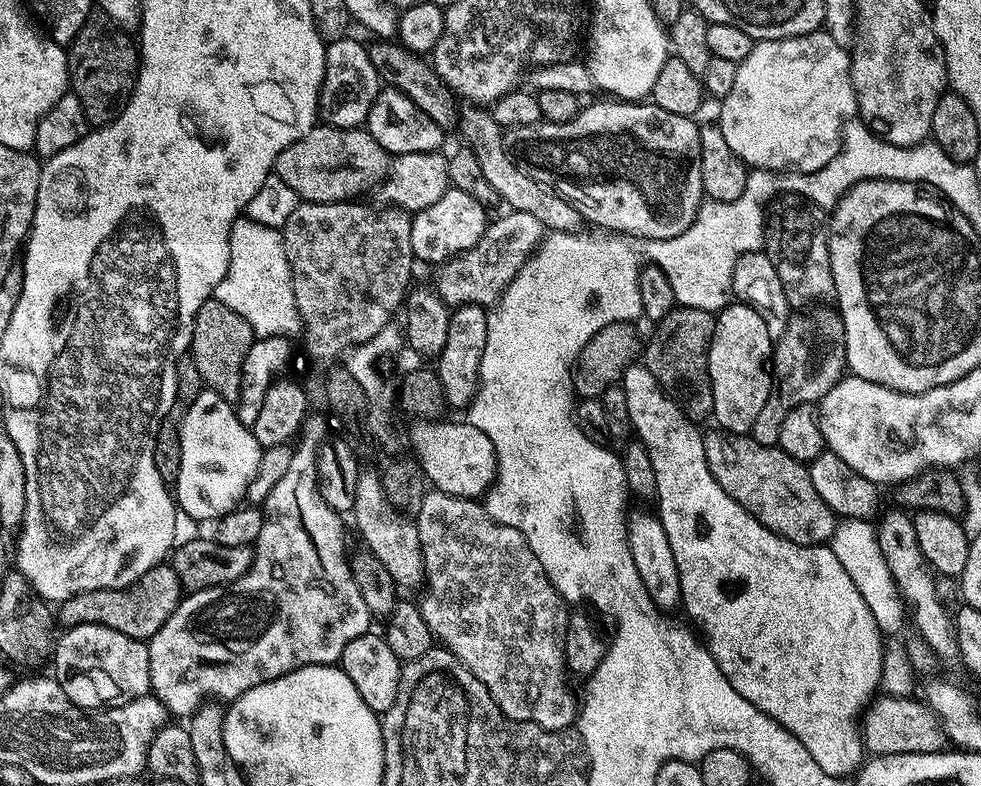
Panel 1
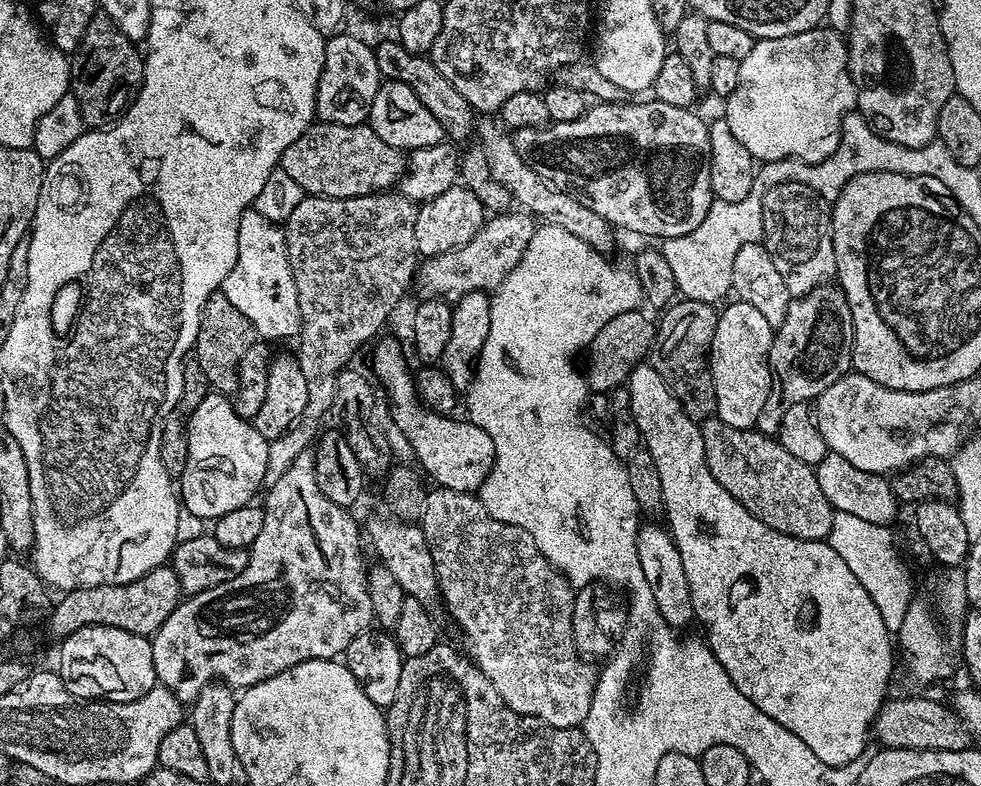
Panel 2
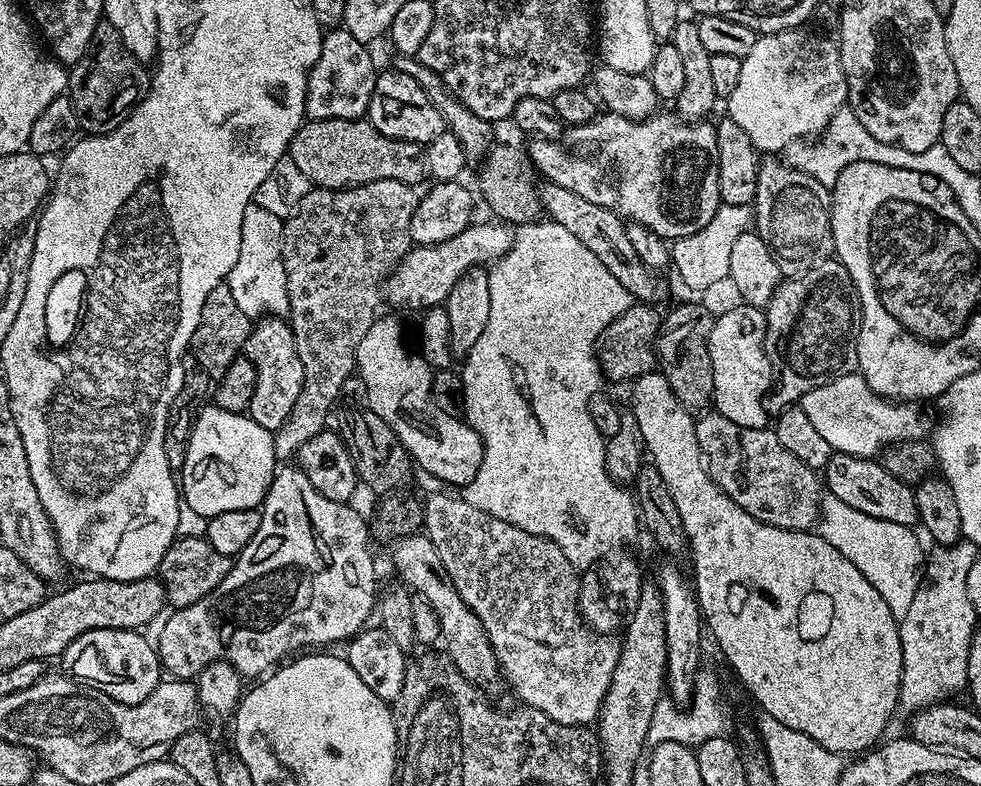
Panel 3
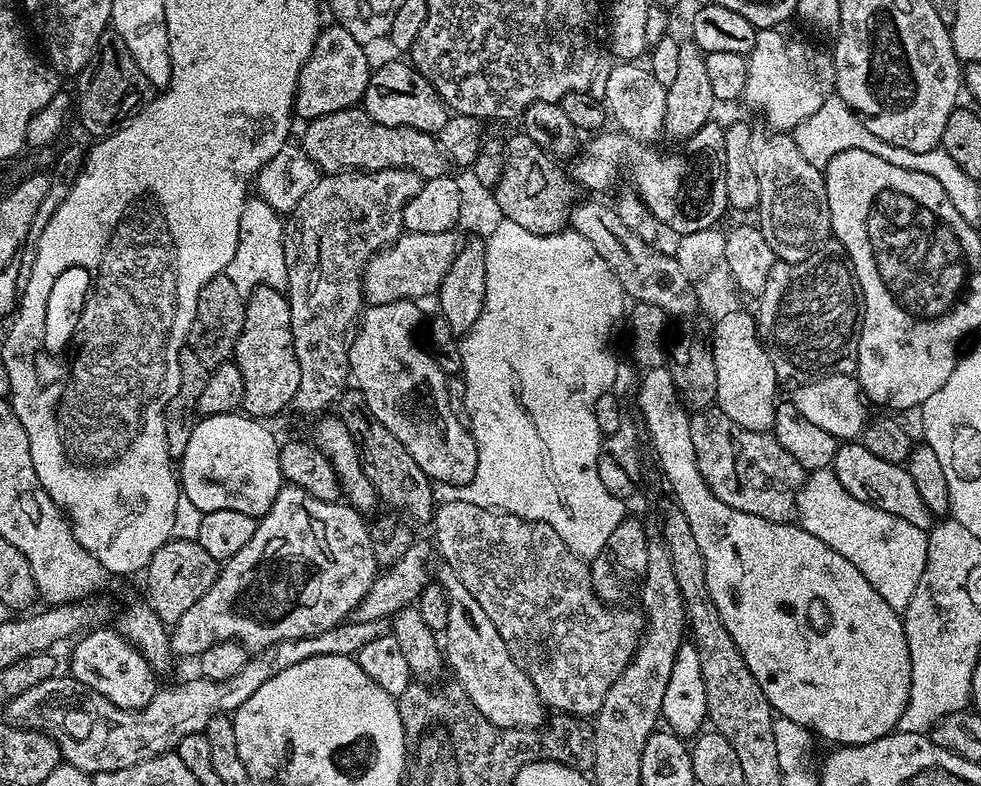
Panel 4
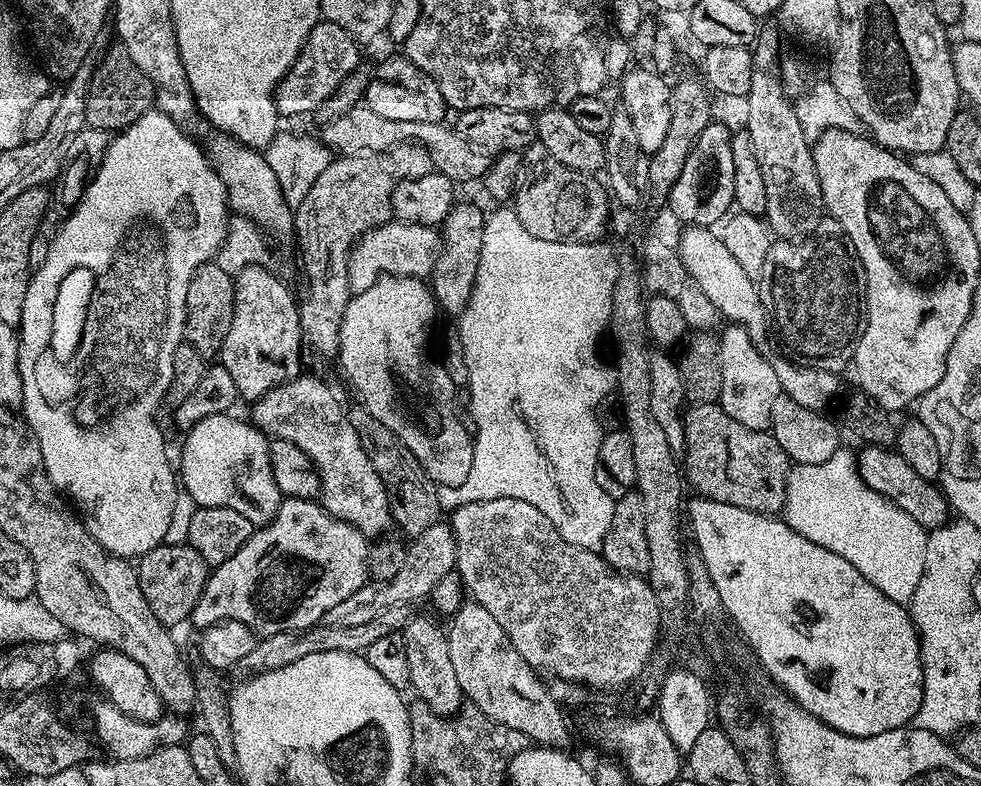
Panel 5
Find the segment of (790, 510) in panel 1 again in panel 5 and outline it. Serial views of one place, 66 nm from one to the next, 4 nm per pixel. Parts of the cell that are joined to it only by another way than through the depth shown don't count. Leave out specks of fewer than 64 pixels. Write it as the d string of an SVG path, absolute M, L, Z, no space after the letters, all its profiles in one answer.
M719 403L691 405L683 417L682 476L687 487L696 491L697 497L769 514L779 513L783 509L790 461L782 446L778 446L772 437L771 431L750 430L750 426L742 426L742 422L734 422L734 418L730 418L730 414L726 414Z

